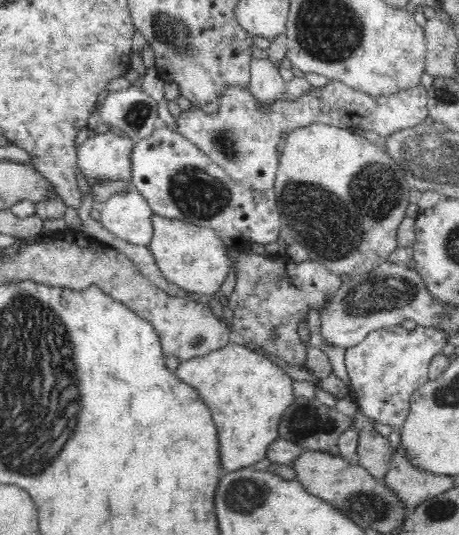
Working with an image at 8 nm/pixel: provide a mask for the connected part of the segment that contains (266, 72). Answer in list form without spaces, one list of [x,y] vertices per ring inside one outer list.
[[[266,54],[262,57],[252,58],[250,63],[250,83],[248,89],[253,98],[260,102],[260,106],[267,106],[275,100],[285,98],[287,83],[281,77],[281,72],[270,61]]]

